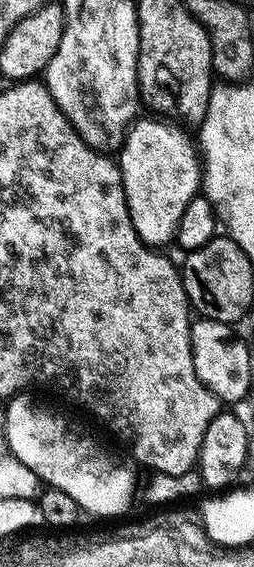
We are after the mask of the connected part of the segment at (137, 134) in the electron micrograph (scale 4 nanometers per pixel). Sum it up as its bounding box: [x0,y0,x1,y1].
[118,118,202,245]

